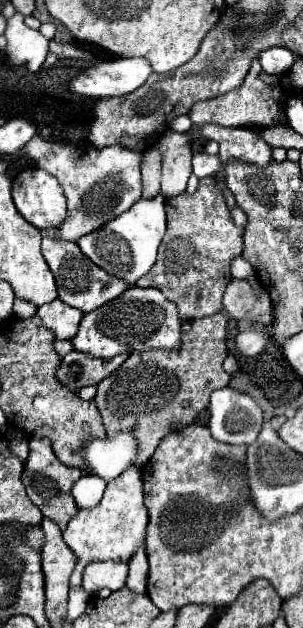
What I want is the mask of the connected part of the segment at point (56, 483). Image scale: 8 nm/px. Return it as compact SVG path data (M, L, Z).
M30 439L30 457L28 457L28 463L24 465L22 483L26 487L30 501L42 511L44 517L50 517L54 523L58 523L62 531L66 529L68 521L78 513L78 505L72 497L72 485L80 477L82 477L80 469L66 467L64 463L58 461L48 439Z

